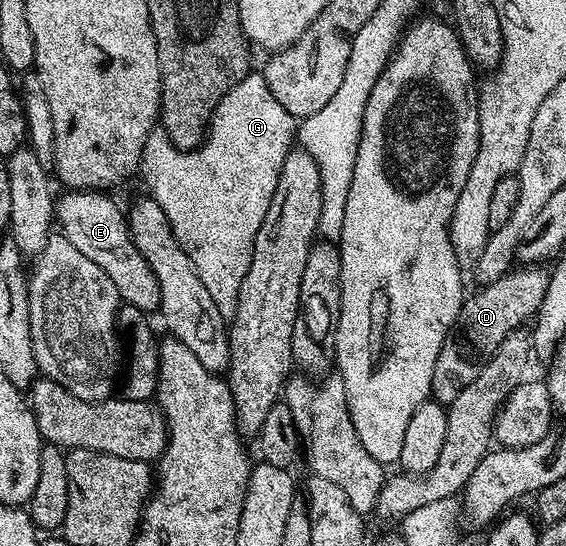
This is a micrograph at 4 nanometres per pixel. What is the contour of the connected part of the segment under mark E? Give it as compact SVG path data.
M70 189L62 194L55 201L55 221L60 236L67 238L82 255L87 255L91 263L103 270L103 275L115 283L115 291L124 304L139 307L147 315L156 314L161 308L159 283L151 267L147 267L143 255L139 255L139 247L135 247L131 239L129 222L123 209L105 191Z

